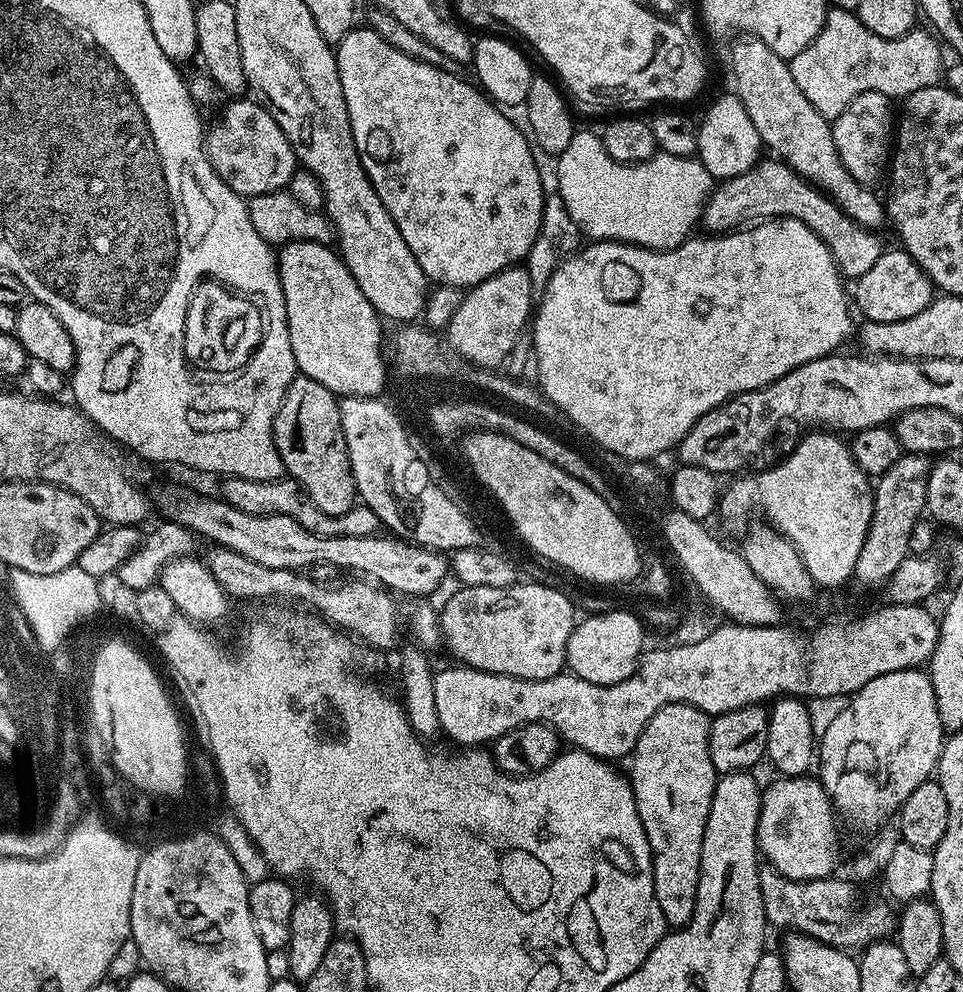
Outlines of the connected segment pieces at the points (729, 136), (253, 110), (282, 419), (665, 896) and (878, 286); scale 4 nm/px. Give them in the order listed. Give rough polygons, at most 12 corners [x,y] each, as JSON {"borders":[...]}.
{"borders":[[[742,101],[699,117],[696,156],[713,181],[748,172],[762,143]],[[229,99],[204,153],[239,196],[285,191],[298,167],[263,103]],[[299,374],[272,433],[318,511],[357,507],[340,400]],[[662,706],[630,783],[669,929],[698,894],[711,719]],[[903,250],[884,251],[855,284],[865,321],[926,310],[932,281]]]}

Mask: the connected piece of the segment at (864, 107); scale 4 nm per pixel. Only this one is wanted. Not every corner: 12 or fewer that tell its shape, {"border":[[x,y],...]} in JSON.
{"border":[[858,94],[831,121],[844,169],[860,184],[885,175],[893,101]]}

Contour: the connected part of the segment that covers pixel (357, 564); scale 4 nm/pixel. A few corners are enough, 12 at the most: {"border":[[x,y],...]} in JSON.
{"border":[[160,488],[171,523],[270,570],[329,564],[428,598],[450,576],[392,534],[320,536],[282,514]]}

